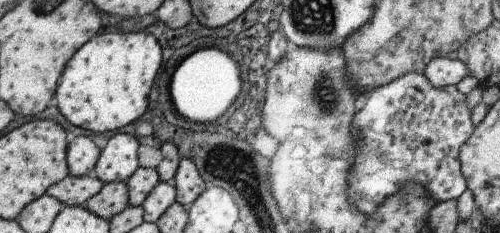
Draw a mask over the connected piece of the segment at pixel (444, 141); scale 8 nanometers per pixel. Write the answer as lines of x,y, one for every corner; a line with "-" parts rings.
409,72
371,90
361,100
353,116
351,135
355,140
355,159
349,170
347,197
361,212
369,215
386,197
406,183
420,183
436,203
458,198
466,189
458,160
459,146
470,138
475,125
465,95
455,85
432,86
422,73

